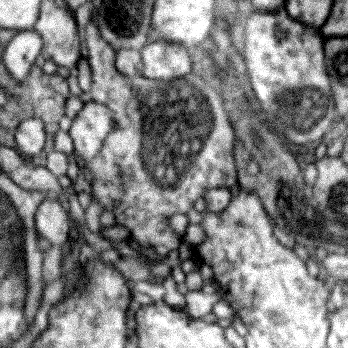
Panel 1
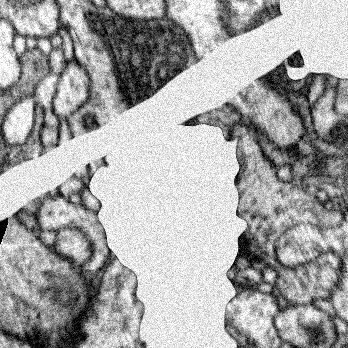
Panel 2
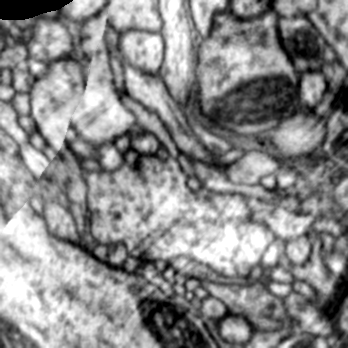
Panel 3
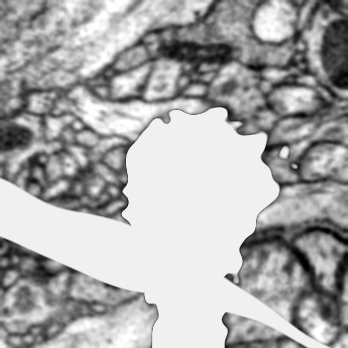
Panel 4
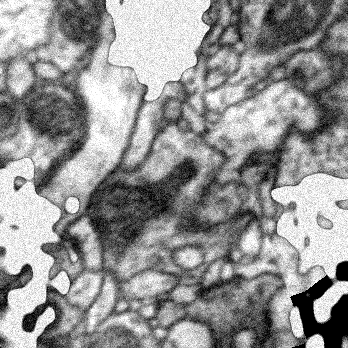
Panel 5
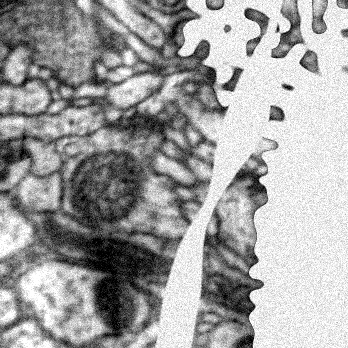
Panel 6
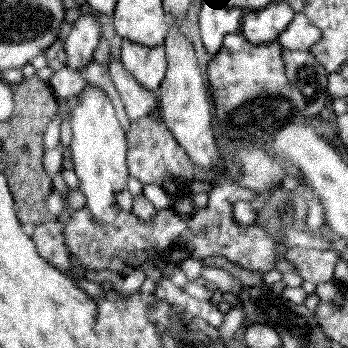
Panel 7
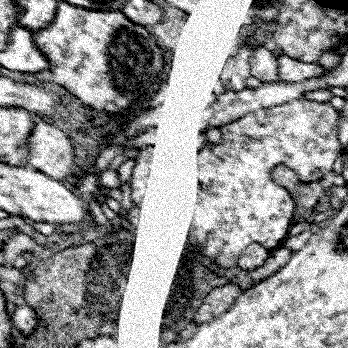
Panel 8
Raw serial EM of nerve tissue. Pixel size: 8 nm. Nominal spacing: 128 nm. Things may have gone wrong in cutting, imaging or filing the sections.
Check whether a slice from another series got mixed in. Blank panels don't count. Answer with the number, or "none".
none

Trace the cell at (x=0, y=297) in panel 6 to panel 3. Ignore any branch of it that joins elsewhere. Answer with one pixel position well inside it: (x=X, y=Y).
(x=204, y=3)

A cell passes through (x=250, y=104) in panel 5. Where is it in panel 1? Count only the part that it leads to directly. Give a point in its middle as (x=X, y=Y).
(x=84, y=343)

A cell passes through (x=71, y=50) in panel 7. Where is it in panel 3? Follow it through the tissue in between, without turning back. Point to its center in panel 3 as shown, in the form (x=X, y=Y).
(x=49, y=46)

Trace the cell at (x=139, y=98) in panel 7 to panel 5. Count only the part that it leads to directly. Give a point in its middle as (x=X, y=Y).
(x=97, y=310)

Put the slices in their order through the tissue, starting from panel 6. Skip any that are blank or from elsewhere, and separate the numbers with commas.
6, 1, 2, 5, 4, 7, 3, 8

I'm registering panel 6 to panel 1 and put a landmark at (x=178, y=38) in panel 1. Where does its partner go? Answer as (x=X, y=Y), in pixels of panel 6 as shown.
(x=24, y=214)

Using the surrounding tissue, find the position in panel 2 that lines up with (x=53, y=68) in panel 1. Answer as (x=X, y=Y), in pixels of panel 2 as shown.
(x=32, y=42)

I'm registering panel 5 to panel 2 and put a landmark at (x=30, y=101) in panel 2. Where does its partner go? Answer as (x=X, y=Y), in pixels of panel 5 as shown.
(x=197, y=306)

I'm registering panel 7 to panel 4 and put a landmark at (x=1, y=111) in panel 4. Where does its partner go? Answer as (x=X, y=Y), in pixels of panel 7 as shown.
(x=150, y=330)

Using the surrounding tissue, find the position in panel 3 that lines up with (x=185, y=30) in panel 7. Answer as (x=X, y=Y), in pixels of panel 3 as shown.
(x=180, y=12)

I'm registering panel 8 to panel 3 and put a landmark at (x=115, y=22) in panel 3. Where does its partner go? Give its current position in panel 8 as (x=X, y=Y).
(x=9, y=159)

